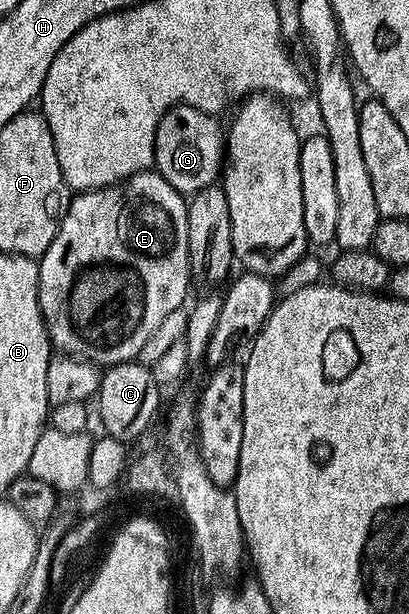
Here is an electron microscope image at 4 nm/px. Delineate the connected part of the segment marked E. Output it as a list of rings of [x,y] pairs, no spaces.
[[[155,170],[138,172],[136,176],[128,176],[127,179],[119,181],[117,184],[111,184],[107,188],[95,188],[91,192],[80,192],[72,199],[71,205],[68,206],[67,213],[63,216],[61,226],[57,230],[57,234],[53,238],[49,250],[45,250],[45,254],[38,257],[37,263],[39,265],[39,305],[41,306],[41,314],[43,315],[43,324],[47,328],[47,336],[51,339],[52,349],[81,360],[90,360],[91,363],[96,366],[110,366],[134,361],[136,357],[138,357],[135,355],[150,342],[151,335],[182,306],[183,299],[187,296],[187,283],[192,283],[193,280],[191,275],[191,263],[189,262],[189,242],[187,241],[187,200],[185,199],[184,193],[178,192],[173,186],[169,186],[169,182],[165,182],[165,178],[160,176],[158,171]]]

